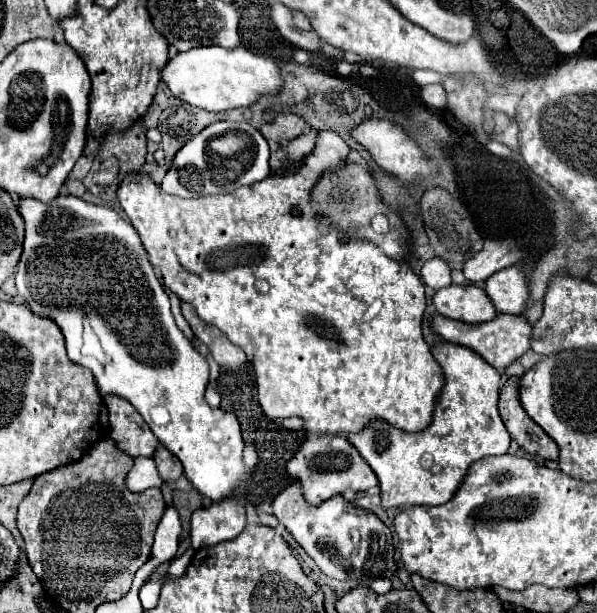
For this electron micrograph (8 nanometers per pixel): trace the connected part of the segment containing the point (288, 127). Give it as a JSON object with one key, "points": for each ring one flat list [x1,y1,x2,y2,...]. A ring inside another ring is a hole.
{"points":[[281,114,273,122,261,126,261,134,267,138,267,142,273,144,287,144,293,138,301,136,303,130,305,130,305,120,297,114]]}

